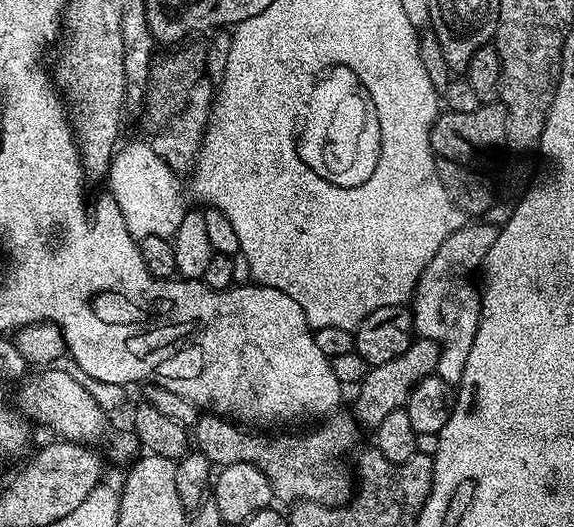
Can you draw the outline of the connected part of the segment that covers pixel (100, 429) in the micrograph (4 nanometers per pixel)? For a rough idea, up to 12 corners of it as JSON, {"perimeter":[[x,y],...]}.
{"perimeter":[[73,372],[23,380],[17,408],[61,440],[98,443],[107,410]]}

